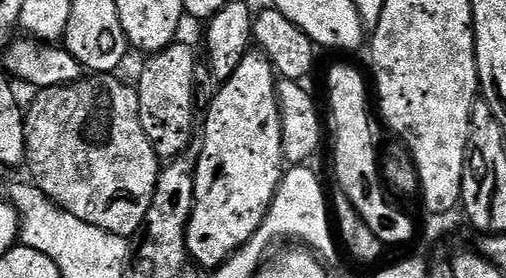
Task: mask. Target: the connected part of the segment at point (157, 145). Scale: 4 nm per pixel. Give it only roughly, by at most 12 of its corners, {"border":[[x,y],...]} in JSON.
{"border":[[156,51],[139,75],[141,129],[160,160],[192,146],[195,51]]}

